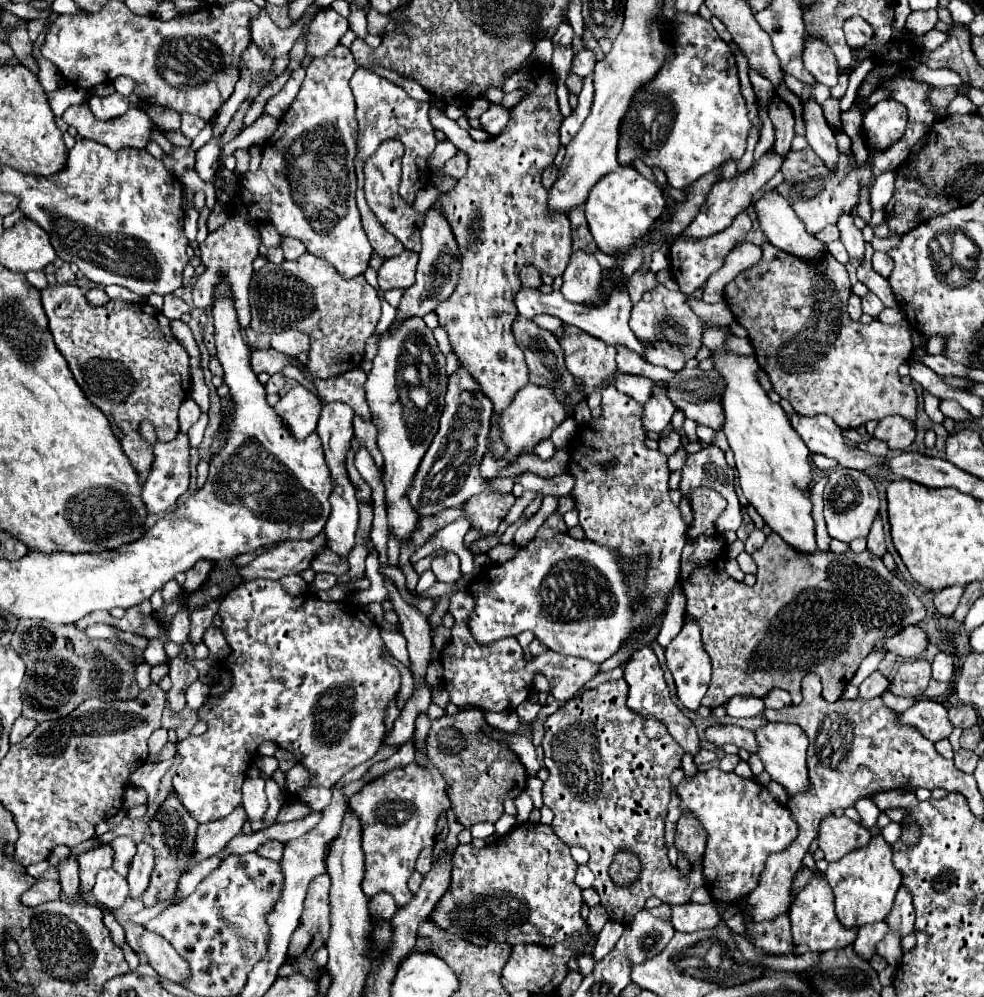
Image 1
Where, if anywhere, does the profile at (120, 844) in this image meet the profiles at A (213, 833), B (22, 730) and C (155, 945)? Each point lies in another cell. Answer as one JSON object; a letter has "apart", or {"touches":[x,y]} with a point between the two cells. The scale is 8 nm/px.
{"A":"apart","B":"apart","C":"apart"}

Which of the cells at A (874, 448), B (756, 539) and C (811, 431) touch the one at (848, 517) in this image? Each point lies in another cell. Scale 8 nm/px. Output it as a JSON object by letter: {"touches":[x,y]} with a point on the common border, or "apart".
{"A":"apart","B":"apart","C":{"touches":[850,468]}}

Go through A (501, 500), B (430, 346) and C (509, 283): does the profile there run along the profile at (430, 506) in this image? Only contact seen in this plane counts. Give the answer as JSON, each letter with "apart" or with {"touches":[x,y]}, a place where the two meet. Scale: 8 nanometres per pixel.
{"A":{"touches":[487,490]},"B":{"touches":[425,453]},"C":{"touches":[485,397]}}

